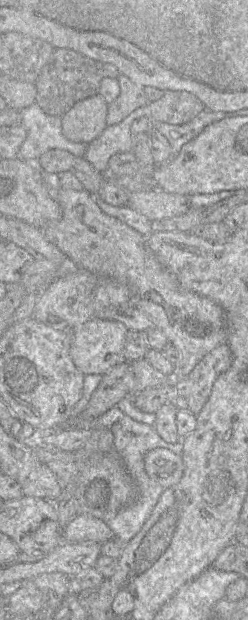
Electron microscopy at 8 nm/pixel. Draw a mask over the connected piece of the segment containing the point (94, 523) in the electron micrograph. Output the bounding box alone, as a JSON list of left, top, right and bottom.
[62,514,114,544]

